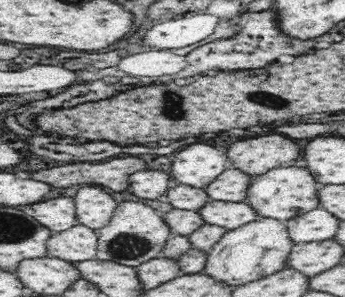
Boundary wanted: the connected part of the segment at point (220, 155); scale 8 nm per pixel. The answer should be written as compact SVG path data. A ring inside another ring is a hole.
M195 143L195 145L183 149L181 153L173 155L171 158L173 160L173 178L177 179L179 183L185 183L187 185L192 185L193 187L208 186L230 166L230 157L228 156L225 145L213 147L213 145L205 145L205 143Z

